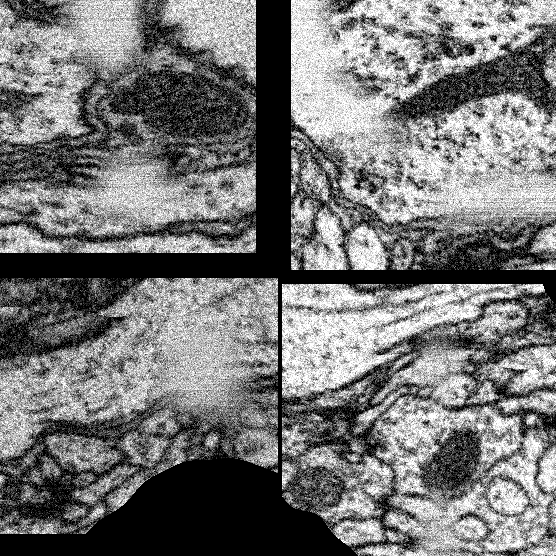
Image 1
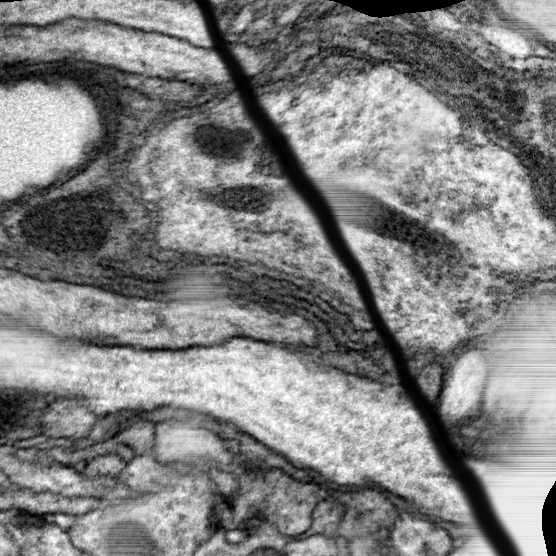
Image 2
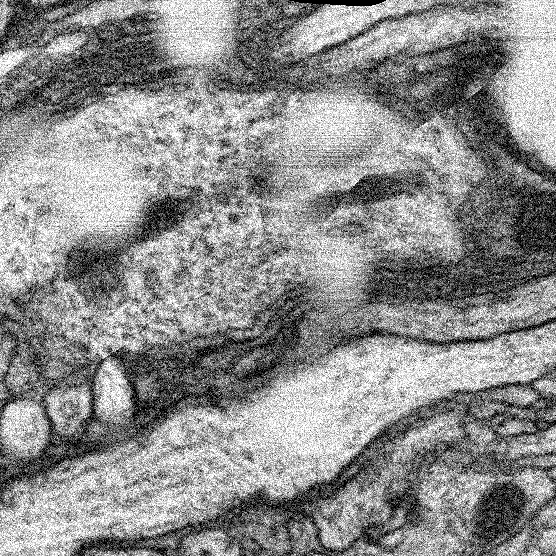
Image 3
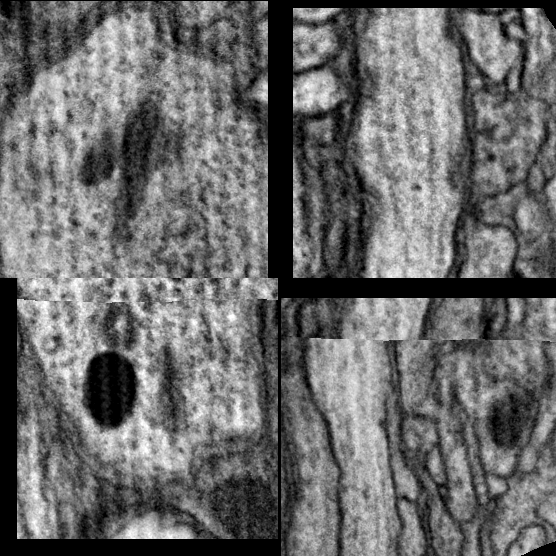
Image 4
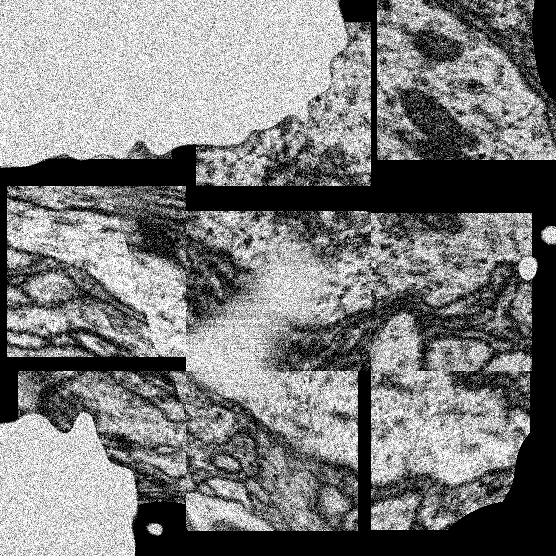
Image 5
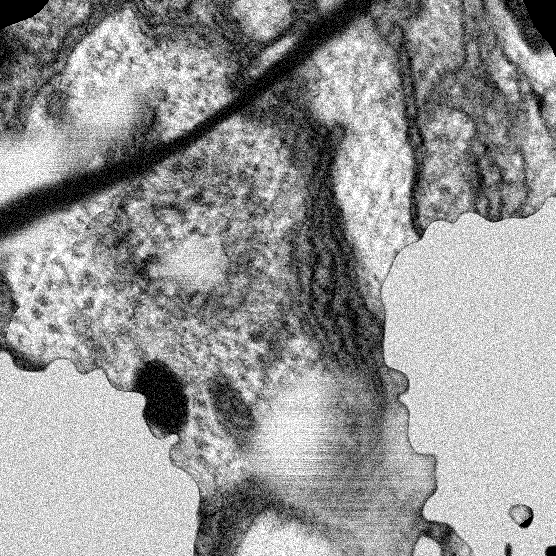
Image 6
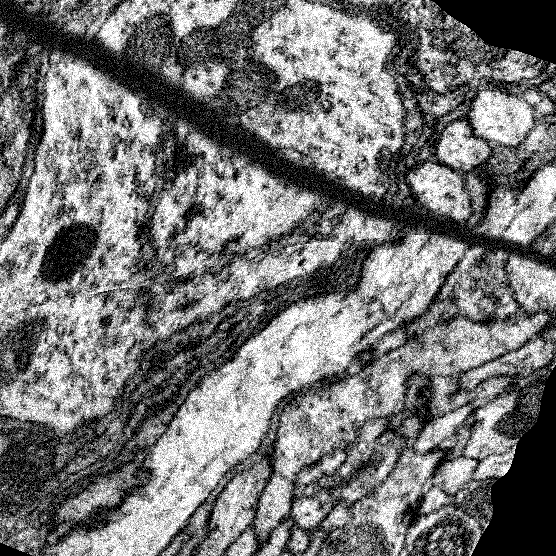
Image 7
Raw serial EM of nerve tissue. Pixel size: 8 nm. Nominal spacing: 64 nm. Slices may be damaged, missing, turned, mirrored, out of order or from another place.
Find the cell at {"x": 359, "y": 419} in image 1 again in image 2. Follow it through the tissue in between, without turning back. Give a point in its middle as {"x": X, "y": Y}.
{"x": 222, "y": 483}

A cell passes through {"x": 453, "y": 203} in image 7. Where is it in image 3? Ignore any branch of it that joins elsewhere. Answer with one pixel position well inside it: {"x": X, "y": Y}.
{"x": 115, "y": 399}

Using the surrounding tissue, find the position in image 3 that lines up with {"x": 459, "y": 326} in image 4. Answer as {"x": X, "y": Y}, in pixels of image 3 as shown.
{"x": 387, "y": 479}

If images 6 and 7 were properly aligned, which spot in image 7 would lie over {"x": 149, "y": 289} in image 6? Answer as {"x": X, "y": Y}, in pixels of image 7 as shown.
{"x": 169, "y": 185}

